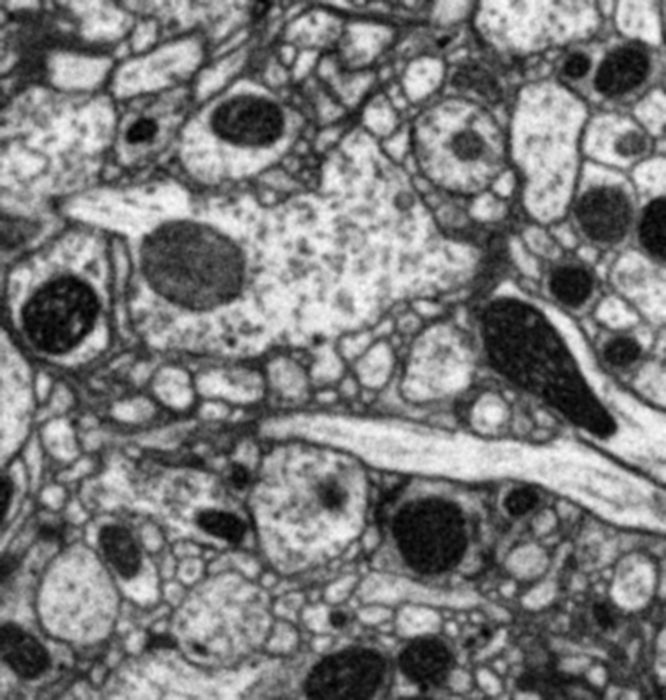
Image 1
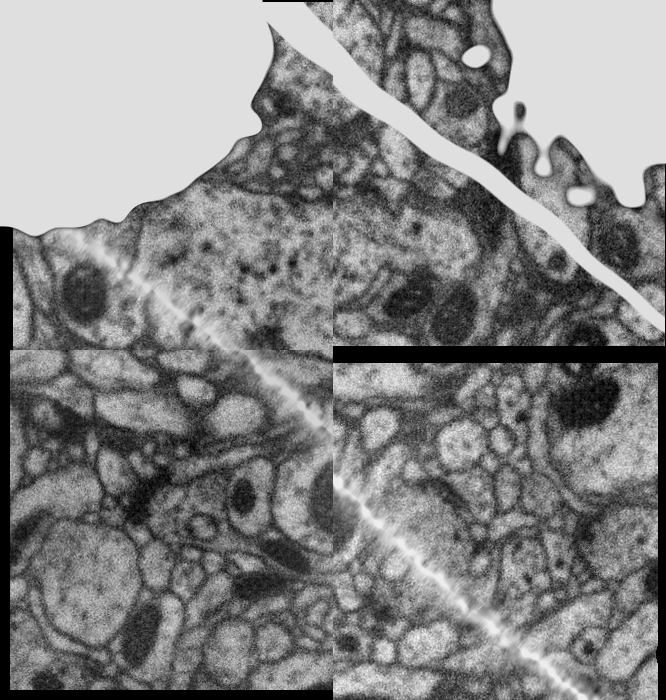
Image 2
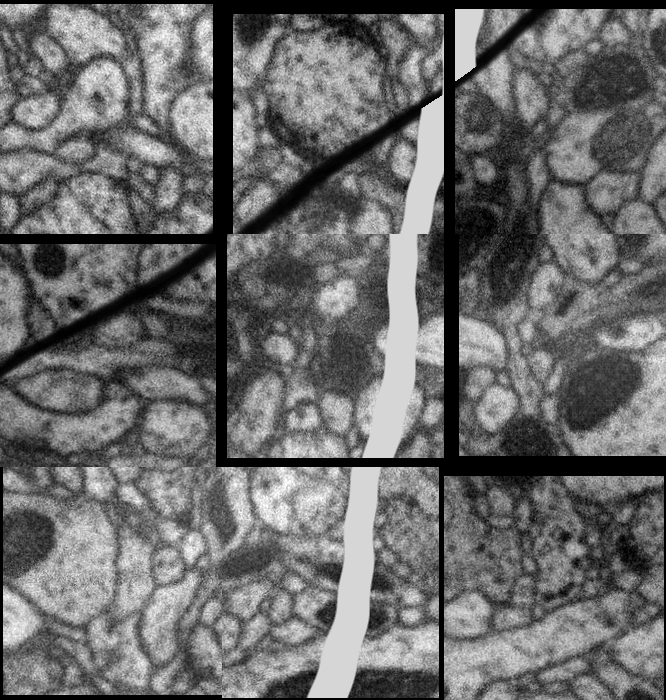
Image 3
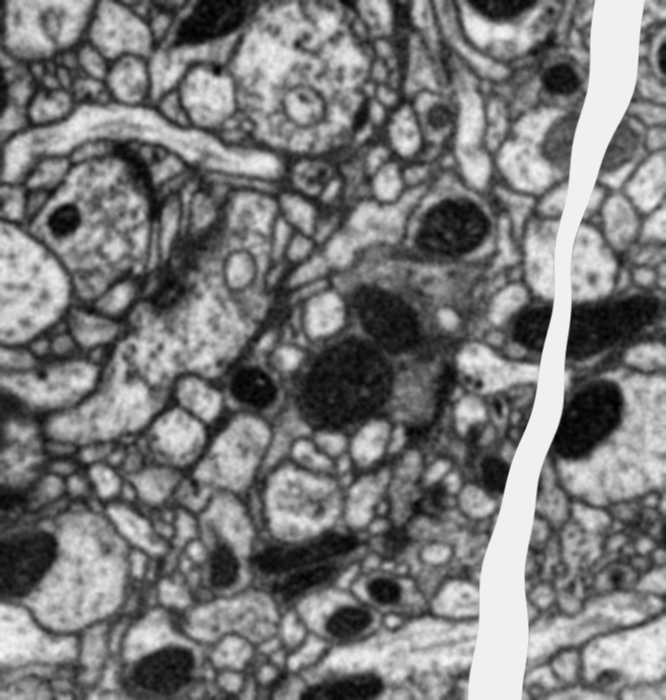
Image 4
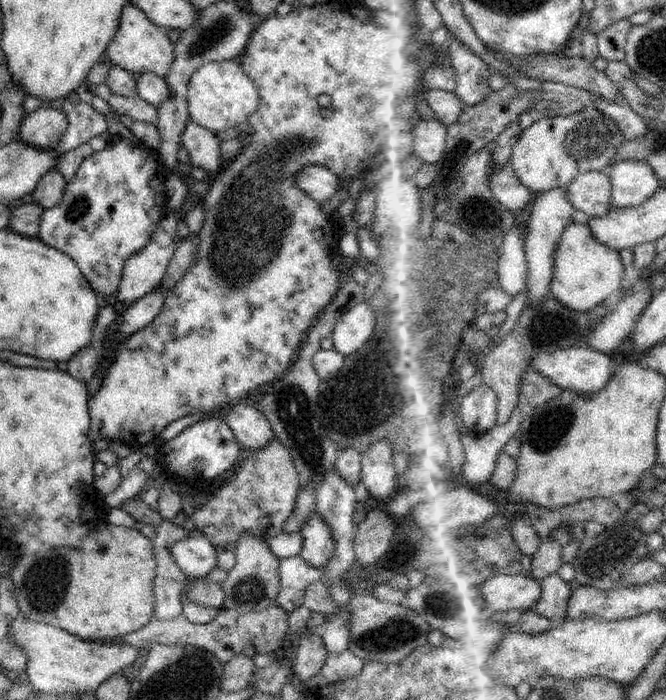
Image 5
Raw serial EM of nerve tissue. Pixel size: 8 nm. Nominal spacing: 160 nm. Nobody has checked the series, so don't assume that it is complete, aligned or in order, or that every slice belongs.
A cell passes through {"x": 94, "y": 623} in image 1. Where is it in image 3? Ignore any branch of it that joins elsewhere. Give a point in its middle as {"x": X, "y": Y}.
{"x": 59, "y": 554}

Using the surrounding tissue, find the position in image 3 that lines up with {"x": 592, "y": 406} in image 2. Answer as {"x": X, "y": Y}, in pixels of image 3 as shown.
{"x": 623, "y": 376}

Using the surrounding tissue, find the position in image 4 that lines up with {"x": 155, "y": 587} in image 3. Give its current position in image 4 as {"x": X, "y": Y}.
{"x": 153, "y": 599}

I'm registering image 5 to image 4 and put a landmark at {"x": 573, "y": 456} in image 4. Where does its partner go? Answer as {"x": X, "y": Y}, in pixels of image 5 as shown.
{"x": 554, "y": 445}

